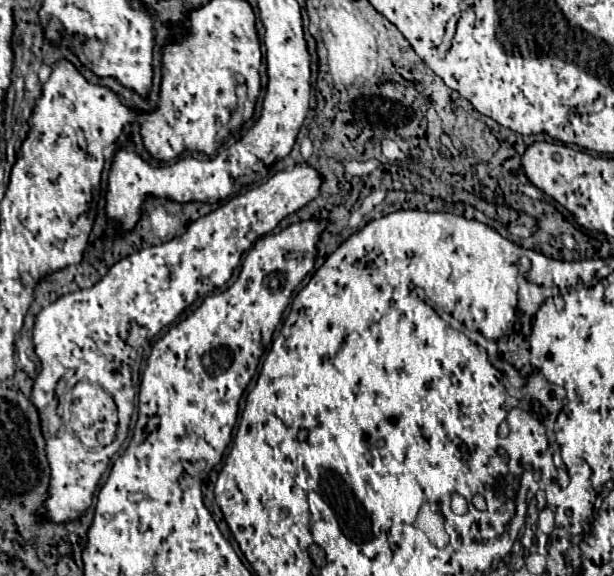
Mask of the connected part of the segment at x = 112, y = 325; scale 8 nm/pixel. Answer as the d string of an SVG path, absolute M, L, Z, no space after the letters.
M308 165L280 171L264 185L236 195L216 211L196 219L184 235L124 257L118 265L110 267L110 273L98 285L82 289L82 293L70 293L70 297L60 297L54 305L40 311L34 323L34 347L42 361L42 371L32 389L32 403L40 415L52 469L46 501L48 519L54 523L78 519L90 507L94 489L108 469L110 457L128 435L142 361L142 353L138 351L132 359L126 345L130 321L176 321L198 297L222 287L232 277L242 253L256 239L270 233L286 215L310 203L318 195L320 183L318 171Z

